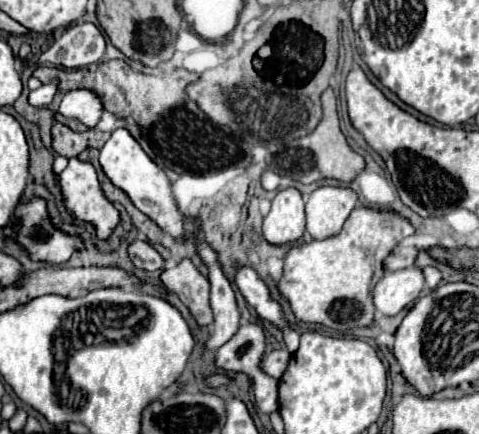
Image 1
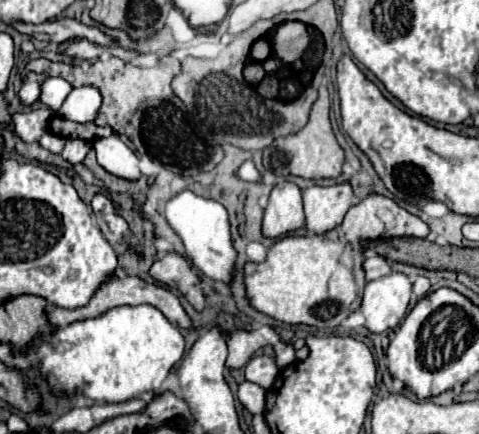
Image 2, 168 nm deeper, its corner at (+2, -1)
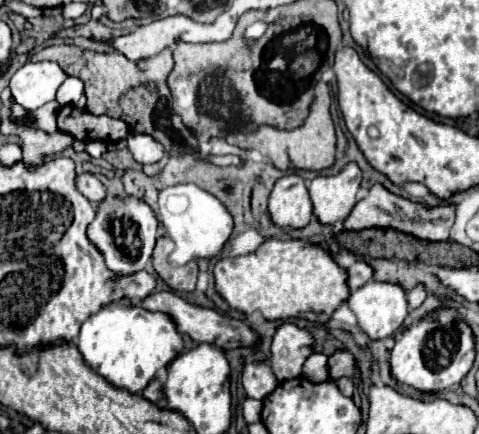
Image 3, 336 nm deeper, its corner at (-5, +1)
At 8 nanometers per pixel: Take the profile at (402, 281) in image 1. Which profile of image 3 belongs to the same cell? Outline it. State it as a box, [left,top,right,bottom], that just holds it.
[348,280,408,340]

